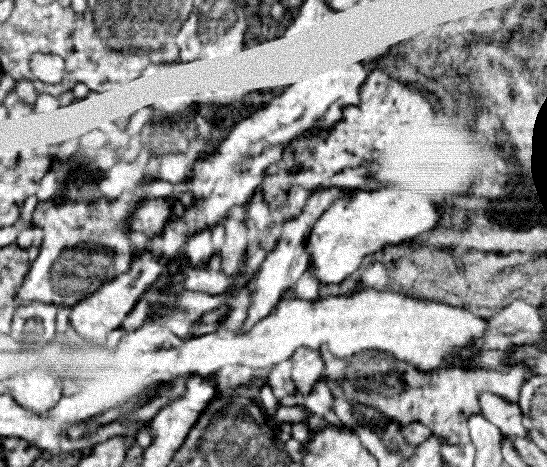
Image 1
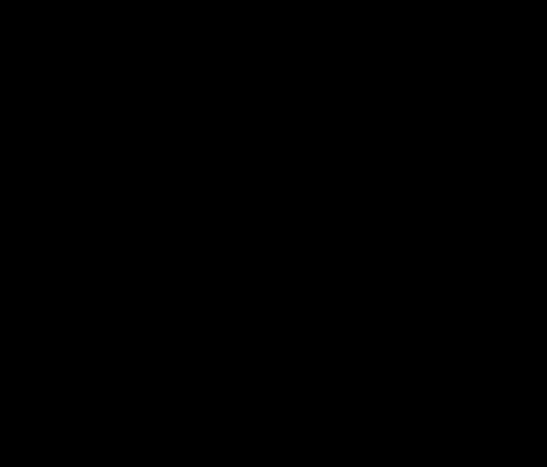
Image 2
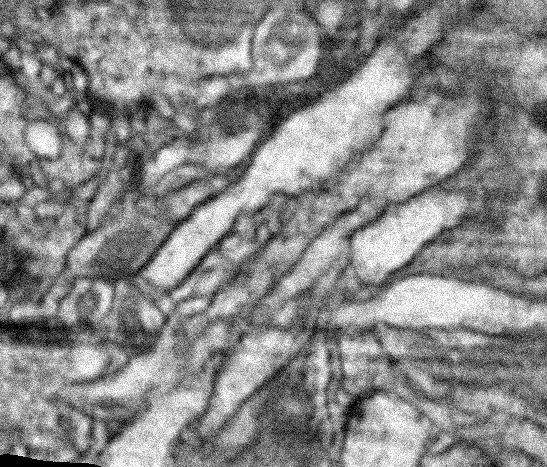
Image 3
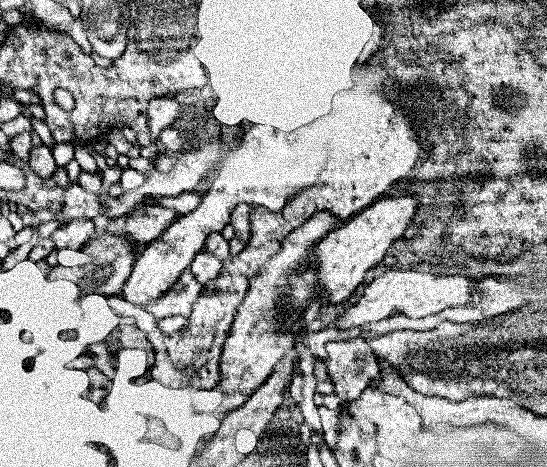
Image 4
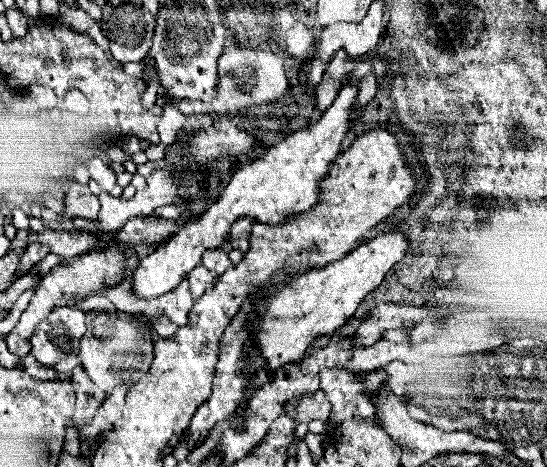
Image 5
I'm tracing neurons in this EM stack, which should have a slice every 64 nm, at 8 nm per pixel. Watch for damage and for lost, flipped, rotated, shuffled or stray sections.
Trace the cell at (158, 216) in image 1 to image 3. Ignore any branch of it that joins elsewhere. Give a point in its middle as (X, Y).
(178, 204)

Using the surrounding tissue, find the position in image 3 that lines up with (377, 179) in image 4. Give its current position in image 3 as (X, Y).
(411, 183)

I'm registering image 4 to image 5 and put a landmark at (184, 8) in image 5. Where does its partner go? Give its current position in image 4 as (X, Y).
(162, 1)

